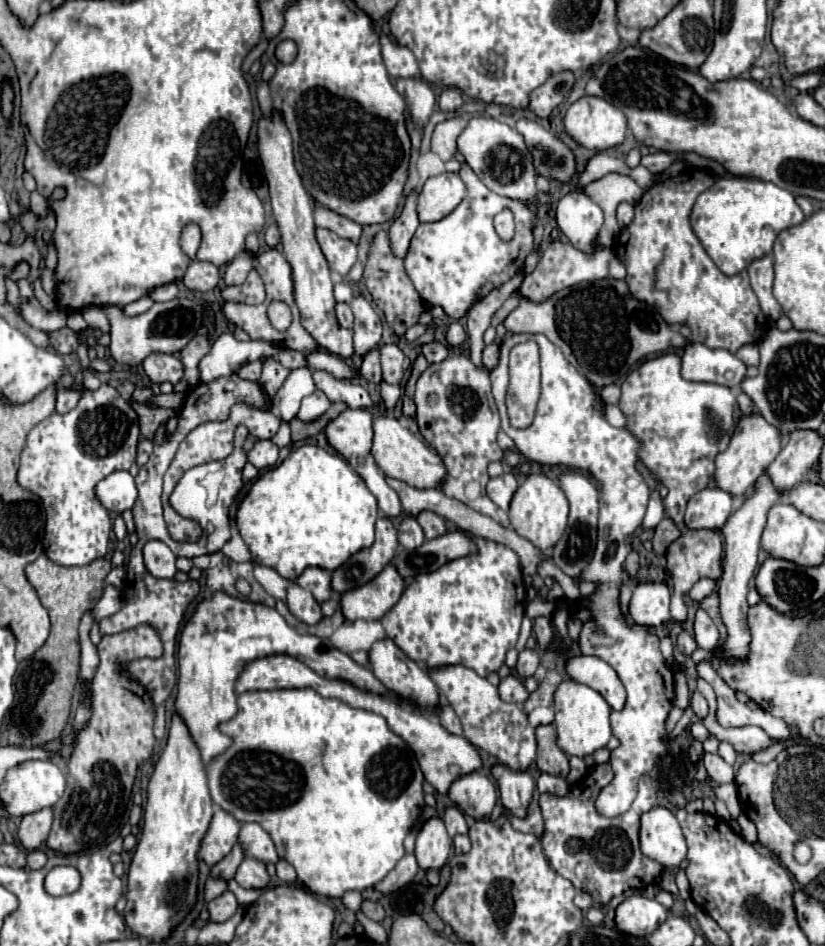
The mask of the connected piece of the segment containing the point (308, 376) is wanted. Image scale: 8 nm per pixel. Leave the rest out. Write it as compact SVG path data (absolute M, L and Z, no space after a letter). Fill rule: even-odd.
M308 367L294 369L294 371L290 371L282 389L272 397L270 411L276 417L280 417L282 421L290 421L296 417L302 397L310 395L314 389L316 389L316 385L312 381L312 371Z

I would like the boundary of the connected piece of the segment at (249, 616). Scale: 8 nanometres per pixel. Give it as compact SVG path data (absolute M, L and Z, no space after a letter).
M218 591L210 599L202 599L196 605L196 611L184 625L178 643L176 711L188 725L192 739L198 743L204 763L208 763L232 745L232 739L218 731L218 723L230 721L236 715L234 685L244 665L254 659L278 653L296 657L322 677L344 679L360 689L374 693L388 693L368 667L358 665L350 659L350 655L330 647L330 643L322 637L298 635L276 609L246 599L230 597Z

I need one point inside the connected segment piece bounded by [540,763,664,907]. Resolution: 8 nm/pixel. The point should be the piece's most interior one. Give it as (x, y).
(602, 857)

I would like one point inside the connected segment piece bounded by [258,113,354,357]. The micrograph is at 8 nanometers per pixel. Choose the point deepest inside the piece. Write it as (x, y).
(292, 206)

